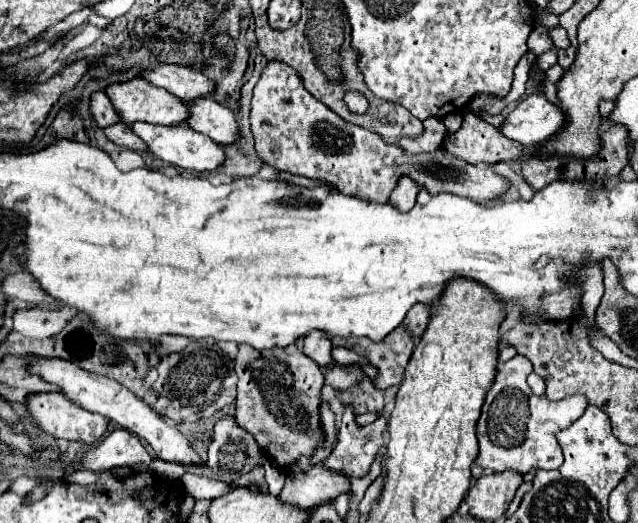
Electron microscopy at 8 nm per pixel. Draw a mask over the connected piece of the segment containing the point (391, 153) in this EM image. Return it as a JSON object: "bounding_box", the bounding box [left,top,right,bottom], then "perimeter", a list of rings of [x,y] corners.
{"bounding_box":[250,60,510,202],"perimeter":[[[278,60],[266,64],[254,88],[250,128],[262,162],[280,172],[332,182],[340,192],[360,196],[360,200],[388,202],[396,180],[402,174],[408,174],[430,192],[450,192],[480,202],[500,198],[510,188],[510,182],[494,174],[488,166],[474,166],[450,152],[442,154],[440,150],[430,154],[408,154],[396,144],[386,144],[378,134],[342,120],[304,88],[294,68]]]}

